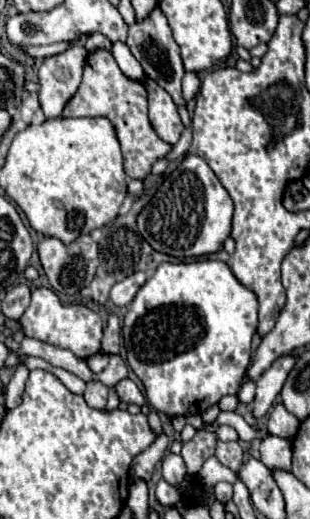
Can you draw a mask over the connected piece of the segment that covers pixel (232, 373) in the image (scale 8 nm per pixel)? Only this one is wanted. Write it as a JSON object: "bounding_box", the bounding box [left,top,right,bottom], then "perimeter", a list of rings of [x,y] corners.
{"bounding_box":[121,259,257,417],"perimeter":[[[207,259],[197,263],[161,263],[153,277],[149,277],[137,291],[133,303],[129,305],[129,311],[125,313],[121,333],[125,339],[127,363],[141,379],[149,405],[155,411],[177,417],[203,413],[209,405],[219,403],[223,395],[239,393],[245,371],[249,367],[255,327],[257,297],[253,295],[253,291],[241,285],[225,263]]]}

